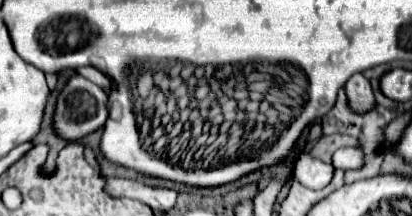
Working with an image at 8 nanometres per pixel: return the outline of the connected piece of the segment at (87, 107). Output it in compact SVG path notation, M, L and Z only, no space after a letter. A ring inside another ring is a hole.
M73 75L57 99L55 131L63 139L79 139L107 121L107 93L81 75Z

